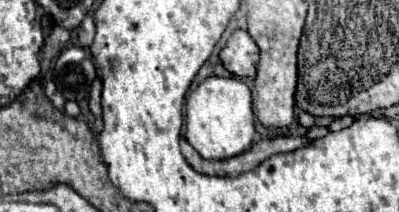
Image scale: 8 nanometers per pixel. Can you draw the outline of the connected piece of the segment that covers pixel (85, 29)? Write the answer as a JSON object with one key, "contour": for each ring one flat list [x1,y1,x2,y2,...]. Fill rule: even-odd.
{"contour":[[90,16,84,18,84,22,78,28,78,40,82,46,90,46,94,40,94,20]]}

